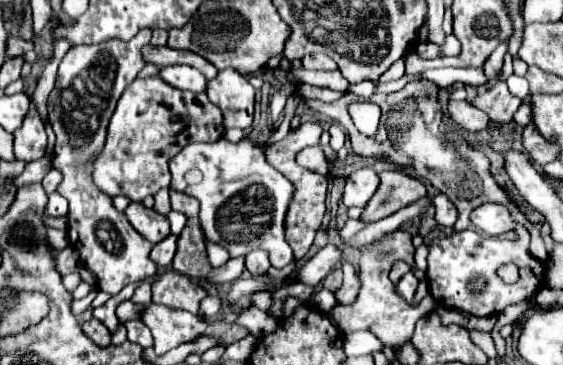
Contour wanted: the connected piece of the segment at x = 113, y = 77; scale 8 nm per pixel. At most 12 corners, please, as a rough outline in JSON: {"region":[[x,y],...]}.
{"region":[[151,29],[79,45],[47,101],[67,237],[99,289],[155,275],[153,245],[93,183]]}

